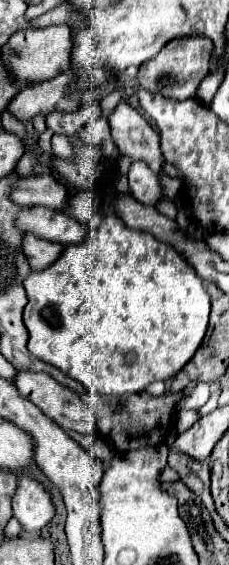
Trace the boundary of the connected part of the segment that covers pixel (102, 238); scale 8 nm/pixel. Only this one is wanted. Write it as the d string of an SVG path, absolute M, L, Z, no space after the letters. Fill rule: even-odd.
M108 194L104 197L101 211L103 214L103 222L101 222L101 230L95 230L89 234L89 238L83 242L83 244L71 244L71 246L65 246L65 252L59 256L59 260L45 268L45 270L35 270L27 276L25 280L25 290L27 290L27 306L25 306L25 312L23 312L23 322L29 330L29 352L43 360L43 362L49 362L53 364L55 368L59 368L61 372L65 372L67 376L71 376L73 380L81 382L85 386L85 390L89 392L99 392L103 396L111 396L111 398L117 398L119 400L119 406L117 410L121 408L121 400L129 394L137 394L137 392L143 392L149 384L153 382L159 382L159 380L169 380L173 378L189 360L191 356L195 354L195 350L199 348L203 336L205 336L205 330L207 330L207 320L209 320L209 294L203 286L203 280L201 276L197 276L197 272L193 272L193 268L189 268L187 260L171 246L171 244L165 244L161 240L157 240L153 234L149 232L139 232L139 230L131 230L127 228L111 208L109 208L109 202L113 200L114 194Z

